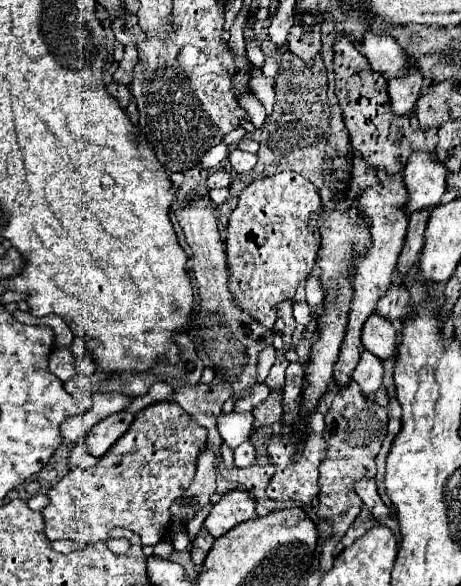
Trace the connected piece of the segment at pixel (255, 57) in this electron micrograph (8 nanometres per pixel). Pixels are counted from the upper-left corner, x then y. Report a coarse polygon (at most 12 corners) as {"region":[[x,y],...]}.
{"region":[[257,39],[247,41],[247,57],[253,67],[263,67],[263,51]]}

